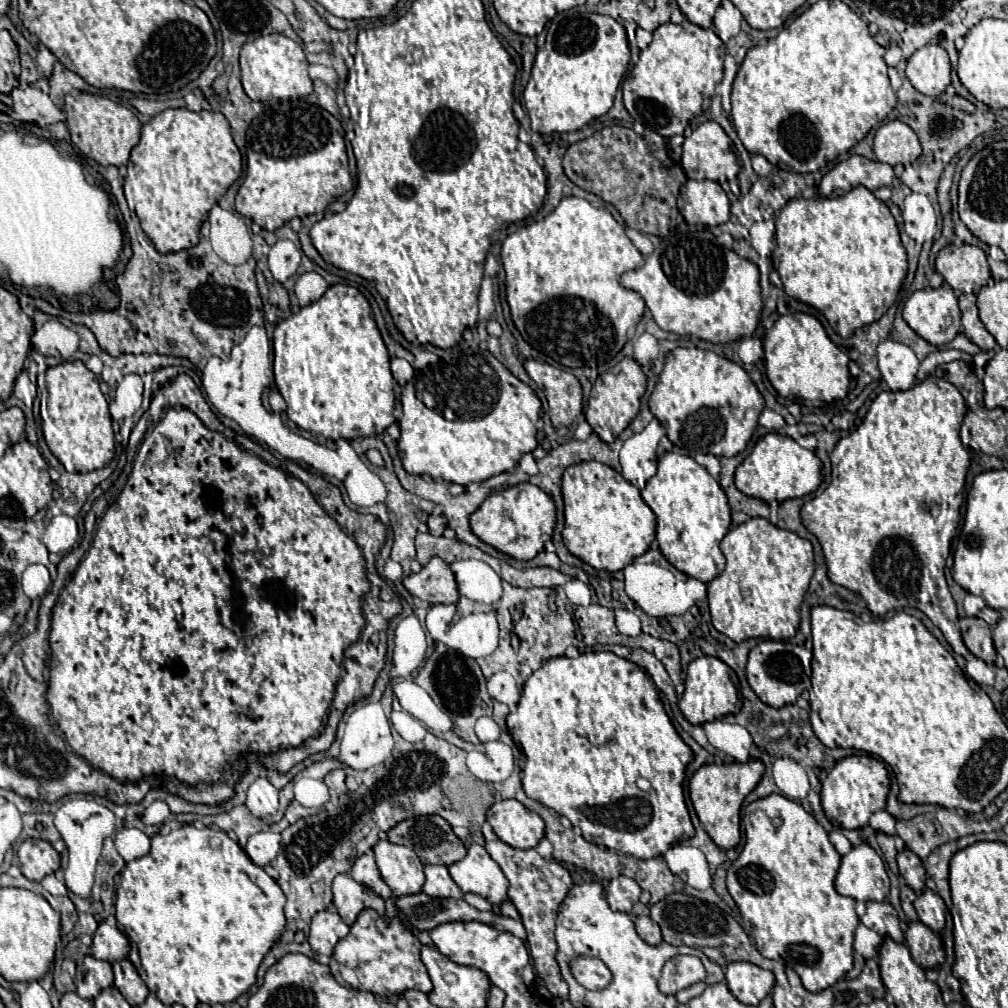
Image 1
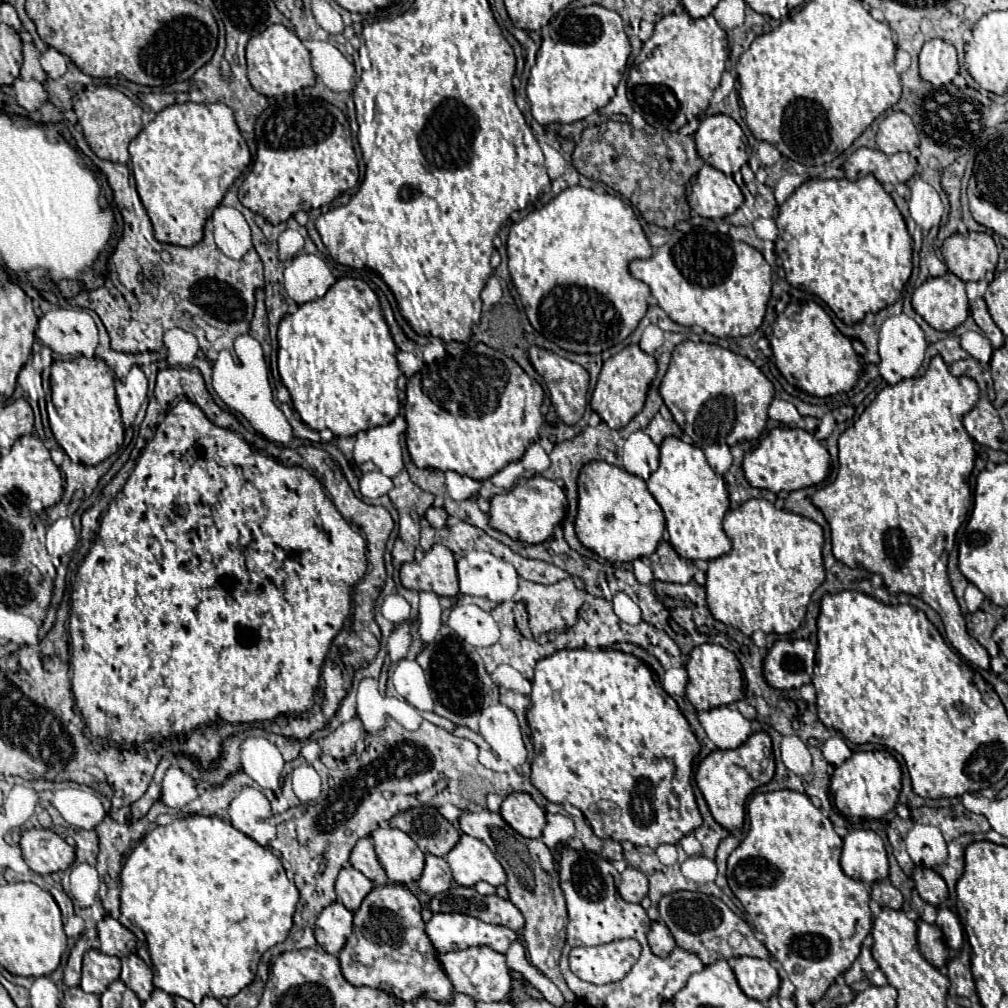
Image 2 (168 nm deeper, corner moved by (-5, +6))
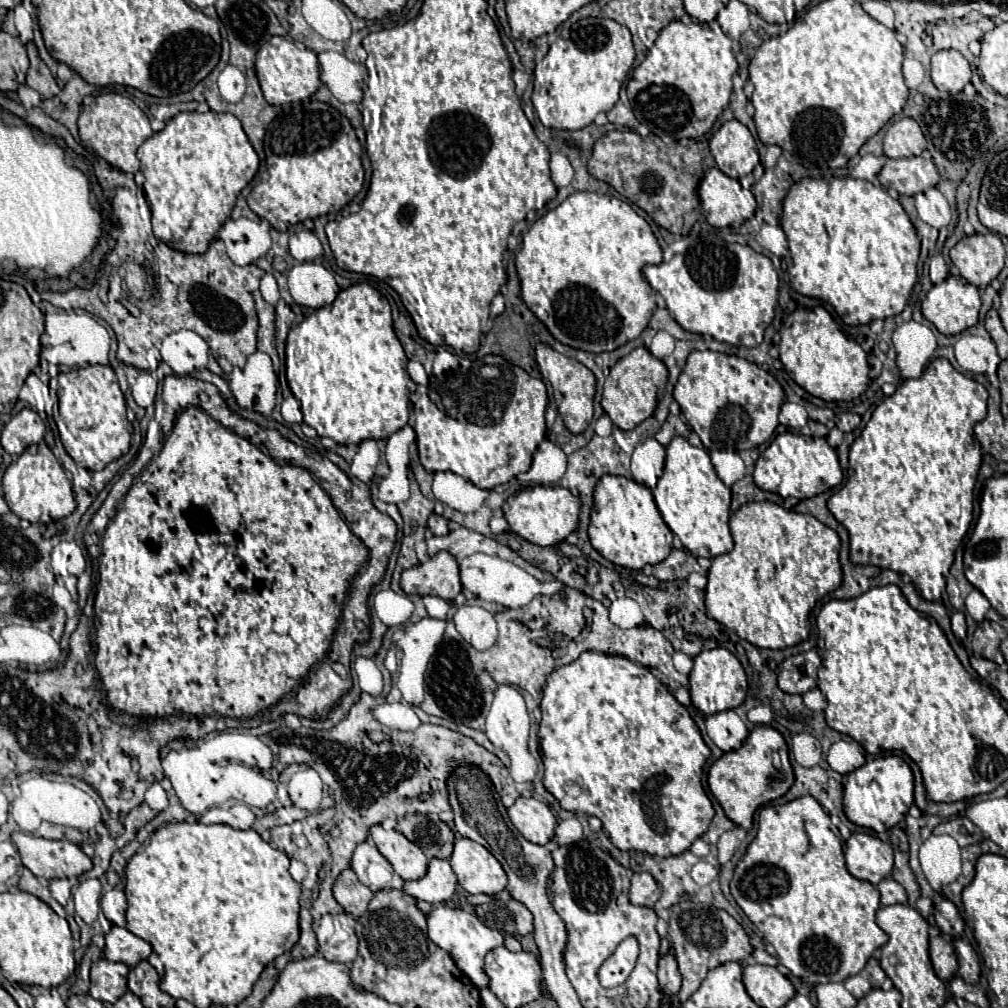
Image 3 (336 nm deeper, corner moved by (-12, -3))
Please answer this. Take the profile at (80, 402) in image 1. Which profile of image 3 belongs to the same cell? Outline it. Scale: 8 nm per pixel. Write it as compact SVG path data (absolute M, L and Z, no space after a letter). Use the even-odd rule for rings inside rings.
M90 365L60 373L58 379L50 379L49 392L56 402L52 415L60 439L76 463L86 469L100 471L114 459L128 453L132 425L126 419L126 401L110 365Z

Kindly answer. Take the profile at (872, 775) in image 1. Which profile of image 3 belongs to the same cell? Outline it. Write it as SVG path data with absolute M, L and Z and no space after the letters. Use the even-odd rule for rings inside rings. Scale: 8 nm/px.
M886 755L866 761L862 767L846 775L844 785L844 811L846 817L860 825L882 833L898 825L914 803L914 777L910 765L898 755Z

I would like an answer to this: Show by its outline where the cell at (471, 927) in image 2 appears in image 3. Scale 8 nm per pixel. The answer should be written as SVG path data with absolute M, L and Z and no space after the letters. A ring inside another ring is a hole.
M436 905L432 911L426 915L428 919L428 937L442 949L446 949L456 965L466 973L476 987L486 985L486 975L484 975L484 957L488 951L504 943L504 937L496 931L486 927L474 913L468 913L460 907L450 907L450 905Z

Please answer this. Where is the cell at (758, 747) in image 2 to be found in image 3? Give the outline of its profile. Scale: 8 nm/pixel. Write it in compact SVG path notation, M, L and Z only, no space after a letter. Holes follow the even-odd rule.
M756 725L740 749L724 753L708 771L708 787L720 801L728 819L736 825L750 829L754 814L770 801L786 795L794 783L794 769L788 757L788 745L780 731L768 725Z

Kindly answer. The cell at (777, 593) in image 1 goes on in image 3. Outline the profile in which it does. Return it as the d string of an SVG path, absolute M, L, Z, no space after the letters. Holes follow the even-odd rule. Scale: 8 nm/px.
M760 501L746 503L730 517L734 549L718 555L708 571L706 585L706 615L734 629L738 637L764 649L786 649L798 645L810 635L810 611L842 581L842 565L838 559L840 537L812 515L788 511L776 503Z

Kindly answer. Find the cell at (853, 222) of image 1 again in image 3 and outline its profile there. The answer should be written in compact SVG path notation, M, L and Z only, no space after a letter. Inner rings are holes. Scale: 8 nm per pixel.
M804 177L788 189L780 223L790 247L790 285L798 293L830 303L846 325L866 325L874 319L894 317L906 307L916 285L920 239L902 205L882 187L852 177L834 177L832 181Z

